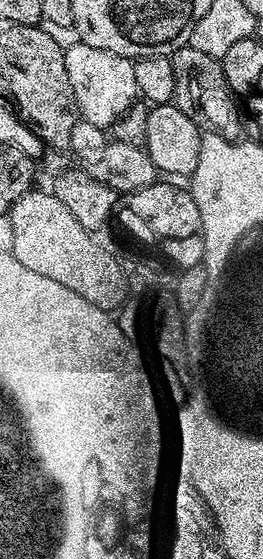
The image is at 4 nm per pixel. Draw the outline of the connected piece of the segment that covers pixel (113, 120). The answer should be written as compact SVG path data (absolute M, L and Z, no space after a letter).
M82 42L66 50L64 57L81 119L96 128L111 129L137 99L134 62L127 56L118 55L117 52L102 50Z

